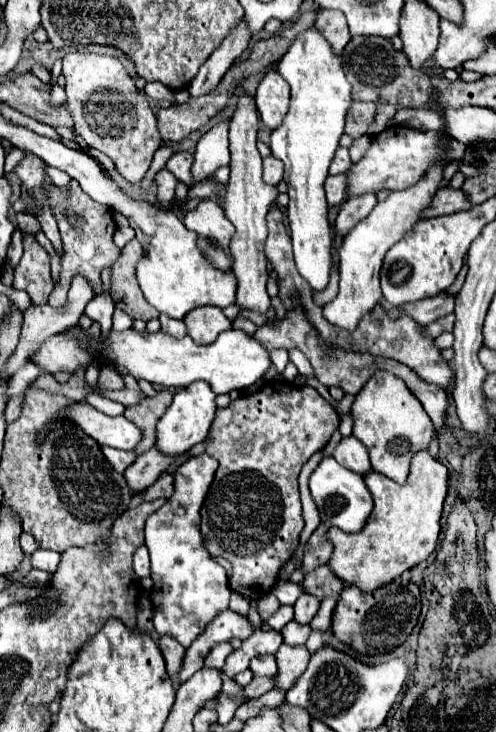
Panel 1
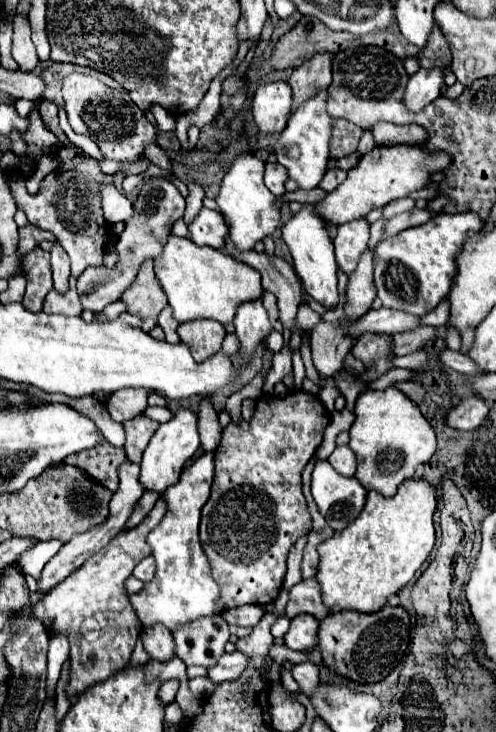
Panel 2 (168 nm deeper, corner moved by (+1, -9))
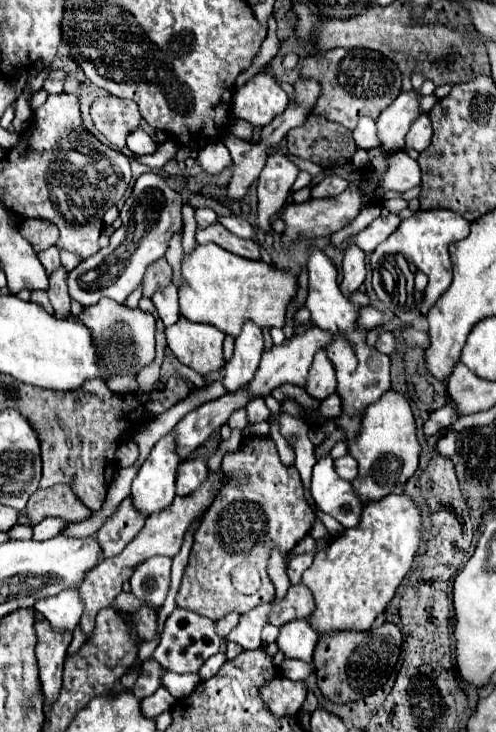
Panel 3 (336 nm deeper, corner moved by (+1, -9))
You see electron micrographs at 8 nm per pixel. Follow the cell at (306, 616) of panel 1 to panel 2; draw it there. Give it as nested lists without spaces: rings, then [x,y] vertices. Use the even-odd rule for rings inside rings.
[[[299,615],[291,619],[291,627],[285,633],[285,645],[295,651],[311,649],[317,641],[317,627],[319,627],[319,621],[311,615]]]

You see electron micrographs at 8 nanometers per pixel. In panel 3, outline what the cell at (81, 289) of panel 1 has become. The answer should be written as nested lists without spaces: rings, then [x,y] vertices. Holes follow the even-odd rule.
[[[143,173],[135,181],[131,195],[125,199],[125,205],[119,213],[123,225],[111,235],[111,245],[91,255],[69,273],[69,295],[83,307],[95,305],[103,297],[125,303],[129,293],[133,293],[141,283],[147,265],[163,257],[173,233],[181,231],[181,207],[181,193],[169,189],[163,177]]]

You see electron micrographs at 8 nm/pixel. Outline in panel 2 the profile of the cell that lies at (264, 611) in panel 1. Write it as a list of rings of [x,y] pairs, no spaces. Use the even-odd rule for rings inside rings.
[[[243,605],[243,607],[223,611],[223,619],[227,623],[235,623],[241,627],[255,627],[259,623],[259,619],[263,619],[263,615],[265,615],[265,611],[259,605]]]

